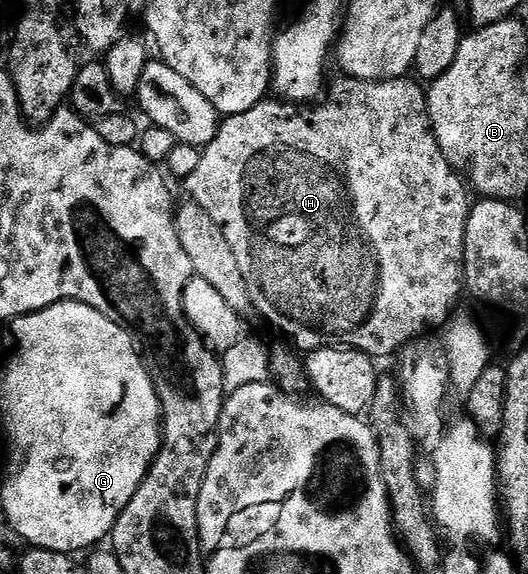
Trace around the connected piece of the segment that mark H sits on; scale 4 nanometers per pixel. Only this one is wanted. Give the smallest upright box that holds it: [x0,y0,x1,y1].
[184,76,472,358]

